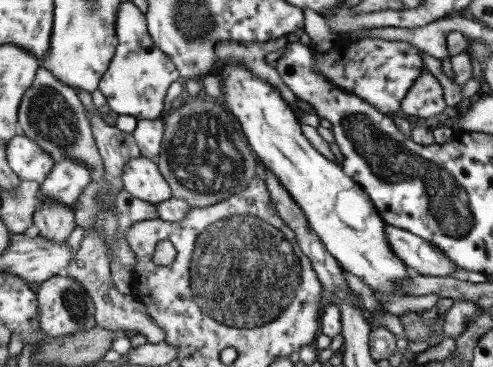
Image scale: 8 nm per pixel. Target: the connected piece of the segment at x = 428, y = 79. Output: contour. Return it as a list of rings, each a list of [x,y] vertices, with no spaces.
[[[424,68],[422,75],[404,98],[401,114],[420,119],[438,117],[440,113],[444,113],[446,107],[448,105],[444,101],[444,89],[440,81]]]

